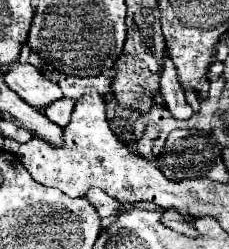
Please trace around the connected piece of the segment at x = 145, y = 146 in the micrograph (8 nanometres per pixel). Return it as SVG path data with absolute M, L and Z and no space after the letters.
M150 125L140 141L132 141L132 143L128 143L126 147L128 147L130 151L136 151L136 153L144 155L144 159L148 159L148 161L154 161L154 155L152 155L152 141L154 141L156 135L158 135L158 129L156 129L154 125Z

